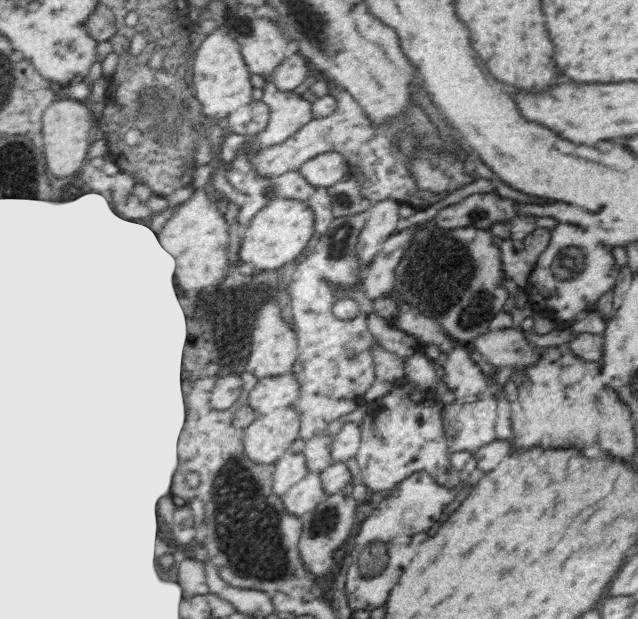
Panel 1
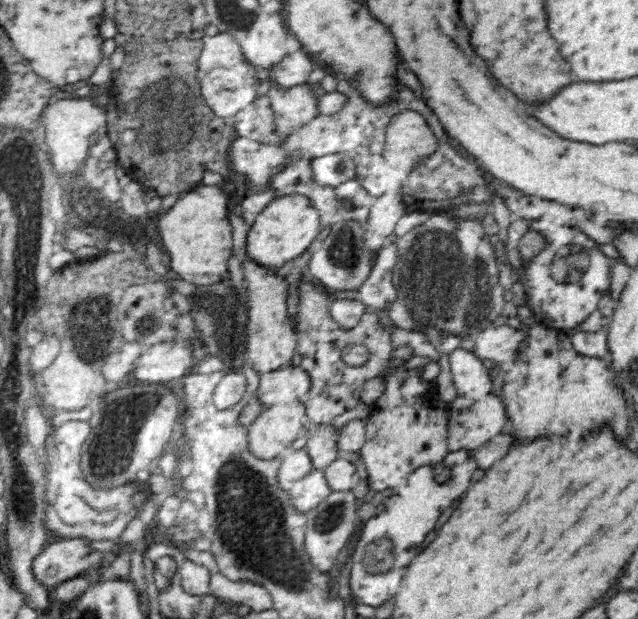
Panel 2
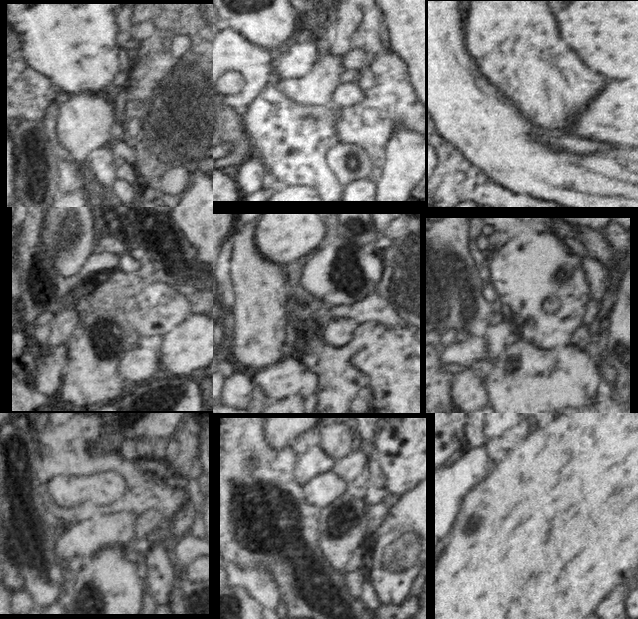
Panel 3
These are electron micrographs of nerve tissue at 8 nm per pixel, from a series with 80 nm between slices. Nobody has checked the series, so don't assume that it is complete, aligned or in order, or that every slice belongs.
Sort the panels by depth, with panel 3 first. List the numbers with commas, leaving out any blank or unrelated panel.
3, 2, 1

